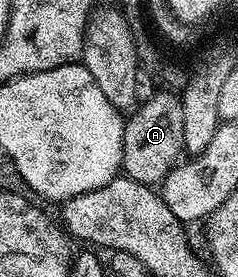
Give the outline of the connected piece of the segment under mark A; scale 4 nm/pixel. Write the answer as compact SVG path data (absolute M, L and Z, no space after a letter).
M170 90L155 91L152 98L141 101L125 117L122 129L121 171L124 176L149 186L161 185L167 173L184 156L184 110L181 99Z

